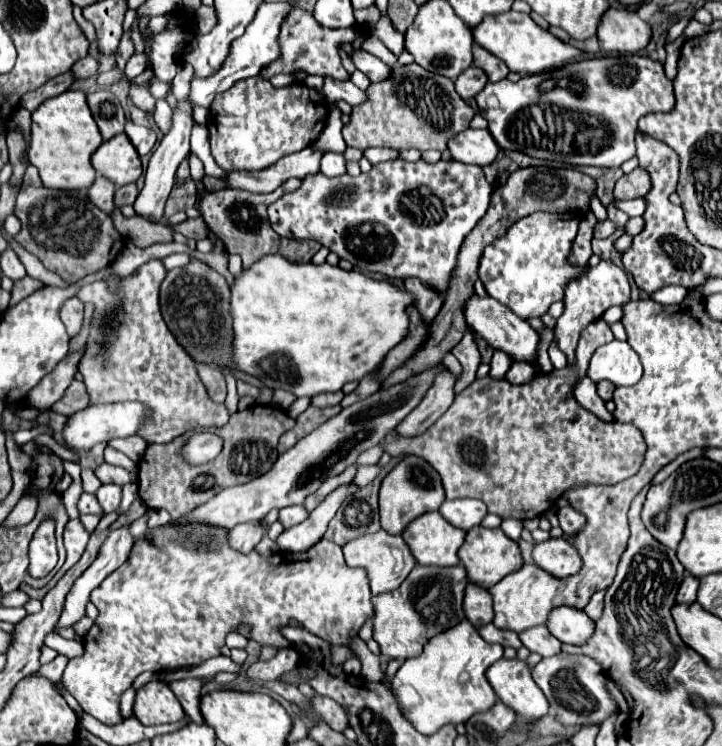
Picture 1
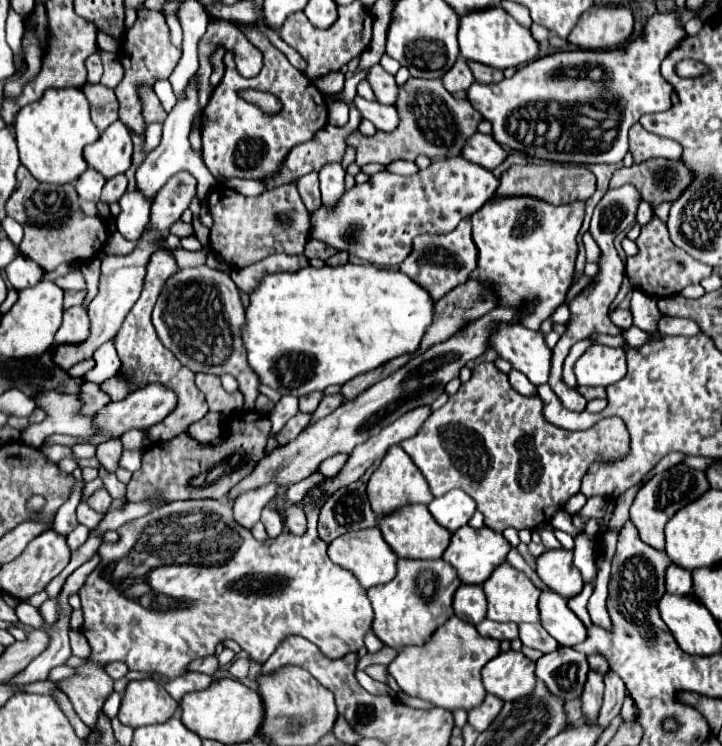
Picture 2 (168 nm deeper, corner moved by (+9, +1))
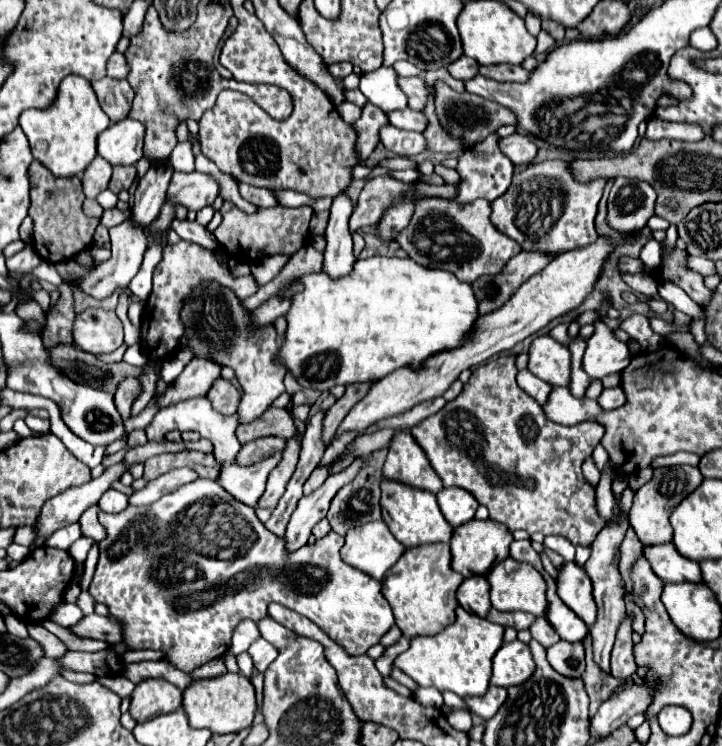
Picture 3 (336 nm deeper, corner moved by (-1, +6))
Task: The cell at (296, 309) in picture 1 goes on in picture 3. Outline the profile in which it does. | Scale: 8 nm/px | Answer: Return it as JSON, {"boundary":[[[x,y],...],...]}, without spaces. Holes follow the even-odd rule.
{"boundary":[[[374,256],[358,260],[352,274],[338,280],[332,280],[324,272],[304,276],[304,290],[294,294],[292,308],[286,314],[288,330],[280,344],[278,360],[286,364],[304,388],[318,392],[330,390],[336,384],[376,382],[398,368],[420,370],[426,358],[464,346],[472,338],[478,318],[478,300],[472,284],[458,280],[452,272],[424,268],[410,258]]]}

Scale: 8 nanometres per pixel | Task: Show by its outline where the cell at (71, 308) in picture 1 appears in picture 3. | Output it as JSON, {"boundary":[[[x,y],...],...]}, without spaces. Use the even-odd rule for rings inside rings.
{"boundary":[[[88,308],[74,320],[74,342],[80,350],[94,356],[114,352],[122,346],[122,322],[116,312]]]}

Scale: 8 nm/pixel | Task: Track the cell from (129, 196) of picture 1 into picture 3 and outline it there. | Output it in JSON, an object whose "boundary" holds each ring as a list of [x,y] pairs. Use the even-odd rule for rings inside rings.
{"boundary":[[[114,166],[114,174],[112,174],[112,180],[108,184],[108,190],[118,194],[122,190],[128,190],[134,180],[136,180],[136,168],[134,166]]]}

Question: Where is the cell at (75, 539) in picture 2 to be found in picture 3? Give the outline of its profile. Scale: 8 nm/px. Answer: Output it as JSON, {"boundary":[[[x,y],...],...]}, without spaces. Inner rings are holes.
{"boundary":[[[82,536],[80,540],[76,540],[76,542],[72,544],[72,548],[68,550],[68,554],[76,560],[76,564],[84,564],[86,554],[88,554],[88,550],[90,550],[90,546],[92,546],[92,544],[94,544],[94,540],[92,540],[92,538]]]}

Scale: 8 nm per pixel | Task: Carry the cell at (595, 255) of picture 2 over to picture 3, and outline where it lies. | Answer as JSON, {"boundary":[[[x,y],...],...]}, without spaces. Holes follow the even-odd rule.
{"boundary":[[[623,256],[622,258],[620,258],[619,269],[623,272],[635,274],[642,272],[644,265],[639,258],[635,259],[628,256]]]}

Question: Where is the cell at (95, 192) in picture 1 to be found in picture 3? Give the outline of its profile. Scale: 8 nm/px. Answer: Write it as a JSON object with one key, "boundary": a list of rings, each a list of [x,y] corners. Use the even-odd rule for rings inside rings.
{"boundary":[[[96,156],[88,168],[82,172],[82,186],[84,186],[84,196],[86,198],[96,198],[102,190],[108,188],[112,176],[112,166],[102,158]]]}

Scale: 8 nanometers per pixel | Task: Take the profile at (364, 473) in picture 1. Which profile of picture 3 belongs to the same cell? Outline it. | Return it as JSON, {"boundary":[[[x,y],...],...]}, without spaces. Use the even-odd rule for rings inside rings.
{"boundary":[[[198,478],[190,484],[186,484],[184,488],[178,488],[176,492],[172,494],[166,494],[162,496],[156,504],[148,504],[144,508],[132,508],[128,506],[124,512],[120,514],[106,514],[106,512],[98,512],[98,518],[100,518],[100,524],[106,528],[106,538],[100,542],[100,560],[98,560],[98,566],[96,566],[96,572],[94,572],[94,578],[92,578],[92,584],[88,588],[88,592],[96,598],[96,602],[100,604],[106,604],[110,608],[110,616],[122,620],[126,624],[124,628],[124,640],[130,644],[130,648],[134,650],[144,650],[144,648],[152,648],[152,650],[164,650],[168,656],[166,660],[170,660],[172,664],[176,664],[182,672],[190,674],[194,668],[202,666],[204,662],[212,660],[212,658],[218,658],[220,654],[224,654],[228,648],[230,648],[230,638],[232,638],[232,632],[236,628],[236,624],[244,618],[252,618],[254,622],[258,622],[260,618],[266,616],[266,606],[270,602],[280,602],[284,604],[286,608],[310,618],[314,624],[318,624],[334,642],[338,642],[348,654],[352,656],[358,656],[358,654],[366,654],[366,650],[374,644],[380,642],[380,638],[394,626],[394,616],[392,616],[392,608],[388,604],[388,600],[382,596],[382,586],[378,580],[374,580],[372,576],[360,572],[358,568],[352,568],[348,566],[342,558],[340,558],[340,548],[344,546],[344,538],[338,536],[336,532],[330,532],[328,536],[316,540],[314,544],[306,544],[304,548],[300,548],[298,552],[286,552],[284,548],[284,538],[278,538],[274,536],[272,532],[268,532],[264,528],[264,524],[256,518],[254,514],[254,508],[246,506],[246,504],[240,504],[238,500],[232,500],[232,496],[220,486],[216,484],[216,480],[204,480],[204,478]],[[244,572],[252,572],[254,574],[244,582],[236,582],[236,578]],[[292,572],[298,574],[300,578],[300,584],[296,586],[294,584],[294,578],[292,578]]]}

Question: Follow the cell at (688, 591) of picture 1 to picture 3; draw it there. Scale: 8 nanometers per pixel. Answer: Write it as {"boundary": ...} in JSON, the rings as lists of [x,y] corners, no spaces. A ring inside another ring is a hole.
{"boundary":[[[672,542],[644,546],[642,552],[662,582],[700,582],[702,580],[698,562],[688,560],[686,556],[680,556],[680,552],[676,552]]]}

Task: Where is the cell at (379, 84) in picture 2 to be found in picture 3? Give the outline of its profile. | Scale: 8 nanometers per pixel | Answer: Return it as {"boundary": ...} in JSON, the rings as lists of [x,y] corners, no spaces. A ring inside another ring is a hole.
{"boundary":[[[416,76],[416,78],[398,78],[398,84],[404,90],[404,94],[408,96],[408,102],[410,102],[412,110],[424,110],[426,102],[428,102],[428,96],[430,94],[434,96],[434,88],[428,86],[420,76]]]}

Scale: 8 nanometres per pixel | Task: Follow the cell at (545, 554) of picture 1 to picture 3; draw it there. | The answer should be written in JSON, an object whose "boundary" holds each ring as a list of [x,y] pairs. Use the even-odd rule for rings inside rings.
{"boundary":[[[566,562],[560,568],[558,576],[558,596],[564,600],[564,604],[578,614],[588,628],[596,622],[596,602],[592,598],[592,584],[588,580],[588,574],[584,568],[580,568],[574,562]]]}

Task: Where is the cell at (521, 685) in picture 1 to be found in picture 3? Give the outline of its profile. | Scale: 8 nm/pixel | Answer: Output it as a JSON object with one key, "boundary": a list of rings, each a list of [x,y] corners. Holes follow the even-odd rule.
{"boundary":[[[514,640],[508,644],[502,644],[492,660],[492,686],[518,686],[526,682],[534,672],[534,660],[530,654],[528,644]]]}

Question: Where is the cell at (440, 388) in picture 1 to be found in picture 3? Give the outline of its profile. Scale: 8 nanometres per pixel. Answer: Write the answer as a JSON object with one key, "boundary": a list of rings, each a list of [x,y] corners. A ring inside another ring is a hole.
{"boundary":[[[354,460],[352,466],[346,468],[344,472],[328,476],[328,480],[316,492],[300,498],[298,508],[294,510],[294,514],[286,526],[286,534],[284,534],[284,540],[288,544],[288,552],[294,552],[296,548],[302,548],[308,542],[314,524],[326,516],[334,494],[344,484],[352,482],[352,478],[356,476],[358,470],[360,470],[360,464],[358,464],[358,460]]]}

